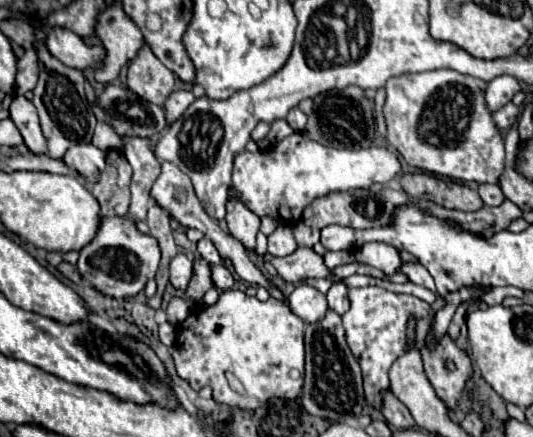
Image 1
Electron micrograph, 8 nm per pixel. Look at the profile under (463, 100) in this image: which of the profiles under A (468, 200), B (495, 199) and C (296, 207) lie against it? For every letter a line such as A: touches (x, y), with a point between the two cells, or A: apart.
A: touches (451, 178)
B: touches (489, 183)
C: touches (394, 151)

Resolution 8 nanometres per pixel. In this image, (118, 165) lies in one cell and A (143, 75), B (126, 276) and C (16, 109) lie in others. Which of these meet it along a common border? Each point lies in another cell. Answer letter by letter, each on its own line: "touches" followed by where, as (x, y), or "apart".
A: apart
B: touches (114, 215)
C: apart

